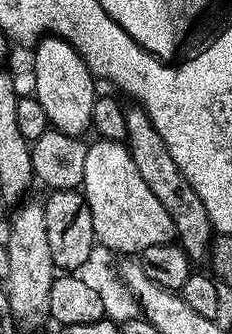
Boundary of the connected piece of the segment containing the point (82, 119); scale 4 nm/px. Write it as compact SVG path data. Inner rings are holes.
M45 36L36 43L33 54L32 93L43 104L47 120L52 129L78 136L84 135L91 126L91 108L99 97L99 90L93 87L95 75L89 65L81 59L81 53L64 38Z

